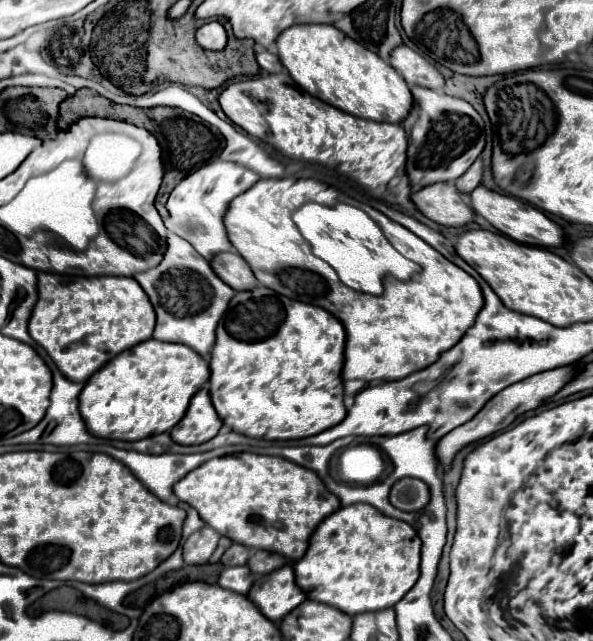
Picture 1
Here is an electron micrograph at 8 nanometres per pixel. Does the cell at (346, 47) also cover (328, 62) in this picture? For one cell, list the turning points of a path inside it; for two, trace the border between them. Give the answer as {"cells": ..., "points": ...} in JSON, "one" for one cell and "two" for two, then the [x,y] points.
{"cells":"one","points":[[328,60]]}

